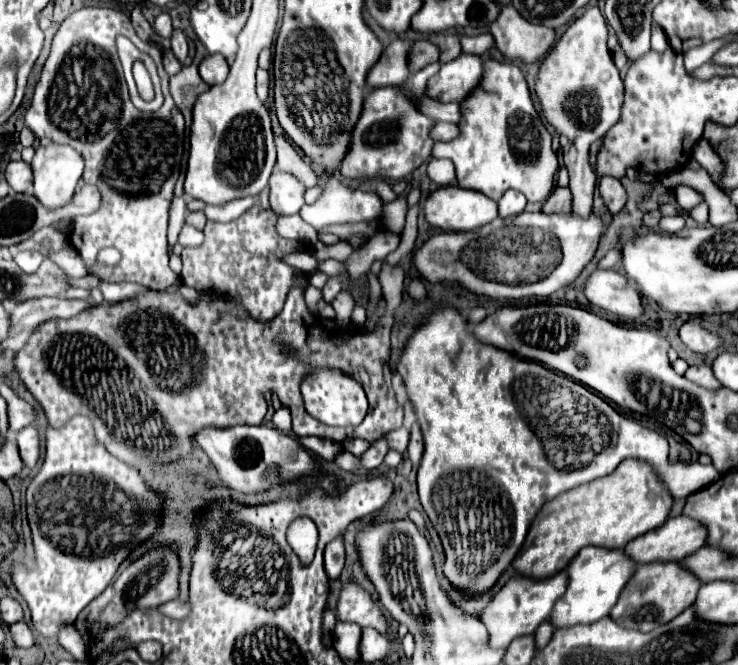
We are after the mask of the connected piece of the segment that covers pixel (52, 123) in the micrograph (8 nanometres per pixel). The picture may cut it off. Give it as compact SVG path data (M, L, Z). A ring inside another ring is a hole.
M86 6L86 8L80 8L80 10L72 12L72 14L62 22L62 26L58 28L56 36L52 38L50 56L48 56L44 68L42 68L42 76L40 76L40 80L38 80L38 84L36 84L36 92L34 92L32 104L30 104L30 108L26 110L26 116L24 116L26 126L28 126L38 138L50 138L50 140L56 142L56 144L68 144L68 146L72 146L74 150L78 150L78 152L82 154L84 162L86 162L82 180L84 180L86 184L98 186L100 192L102 192L102 206L100 206L98 212L94 212L94 214L90 214L90 216L78 216L78 218L72 220L70 242L72 242L72 246L78 250L78 254L84 258L84 262L88 264L88 268L92 270L92 274L100 276L100 278L106 280L106 282L124 282L124 280L126 280L126 282L142 284L142 286L146 286L146 288L154 288L154 290L162 290L162 288L168 288L168 286L180 282L180 278L178 278L178 276L170 270L170 266L168 266L166 226L168 226L168 208L170 208L170 202L172 202L172 190L174 190L174 184L176 184L176 180L178 180L180 160L182 160L182 152L184 152L184 116L182 116L182 112L174 106L174 100L172 100L172 96L168 96L168 94L170 94L170 92L168 92L168 74L166 74L164 68L162 68L162 52L160 52L160 50L154 50L152 46L148 46L146 42L142 42L142 40L136 36L136 32L134 32L134 28L132 28L132 24L130 24L130 18L128 18L124 12L112 10L112 8L104 8L104 6ZM118 34L128 36L128 38L136 44L138 50L152 50L152 54L158 56L158 64L160 64L160 70L162 70L162 84L164 84L162 90L164 90L164 94L166 94L166 96L164 96L164 98L166 98L166 100L164 100L166 104L164 104L158 112L152 112L152 114L150 114L150 112L140 112L140 110L136 110L136 108L132 106L130 96L128 96L128 90L126 90L122 66L120 66L120 62L118 62L118 52L116 52L116 36L118 36ZM108 246L120 250L120 254L122 254L122 260L120 260L116 266L100 266L100 264L96 262L98 252L100 252L102 248L108 248Z

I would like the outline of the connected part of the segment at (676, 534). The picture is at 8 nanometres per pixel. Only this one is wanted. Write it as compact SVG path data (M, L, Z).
M686 516L668 518L660 528L634 538L626 548L626 556L636 564L644 562L680 562L704 546L706 528Z

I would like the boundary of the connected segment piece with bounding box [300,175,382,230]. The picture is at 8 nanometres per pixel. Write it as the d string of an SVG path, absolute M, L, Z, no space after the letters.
M333 175L328 177L322 196L314 204L302 206L300 216L304 222L320 230L330 224L380 220L382 200L378 198L378 194L350 190Z

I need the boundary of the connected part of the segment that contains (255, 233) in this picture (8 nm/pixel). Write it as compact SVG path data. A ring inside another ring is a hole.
M252 206L238 220L220 224L206 222L204 242L198 248L182 250L182 282L198 292L212 292L244 306L258 322L270 322L282 312L286 296L292 288L306 288L308 276L284 262L284 256L302 252L300 240L282 238L276 232L276 214L262 206Z

